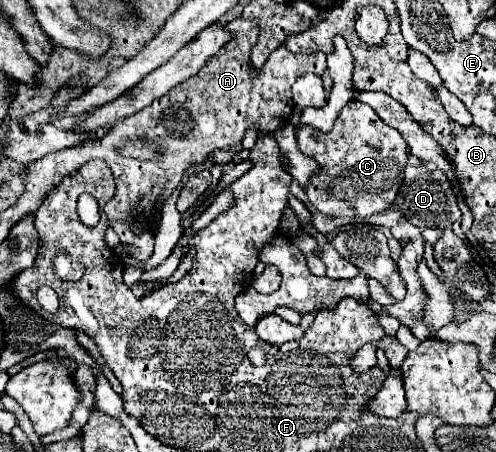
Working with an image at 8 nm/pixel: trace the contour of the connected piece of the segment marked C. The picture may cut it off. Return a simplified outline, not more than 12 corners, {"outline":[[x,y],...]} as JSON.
{"outline":[[350,101],[332,131],[300,125],[320,161],[306,189],[332,217],[392,207],[408,145]]}

